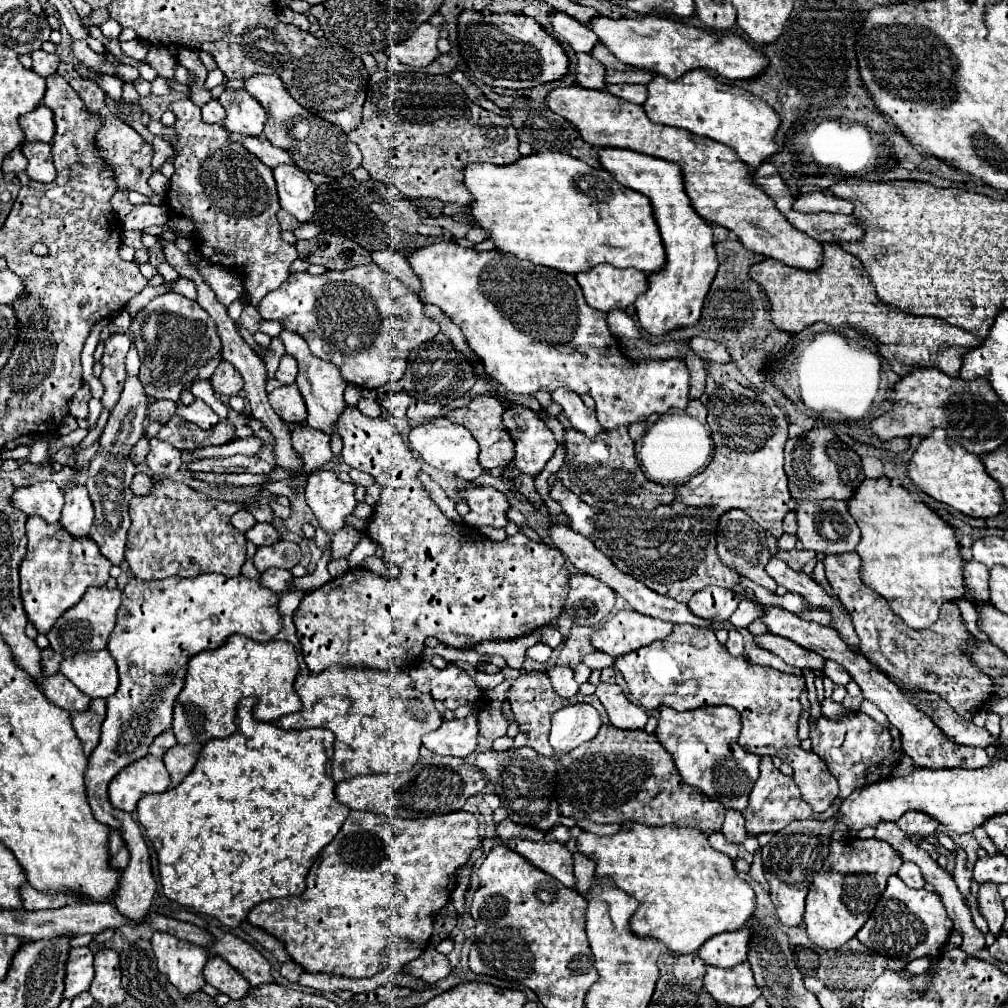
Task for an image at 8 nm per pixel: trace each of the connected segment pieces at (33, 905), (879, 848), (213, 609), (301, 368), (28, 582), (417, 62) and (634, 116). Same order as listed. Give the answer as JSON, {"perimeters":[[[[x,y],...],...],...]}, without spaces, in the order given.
{"perimeters":[[[[30,884],[20,888],[20,896],[24,900],[24,910],[30,910],[30,912],[62,908],[68,904],[66,894],[42,894],[42,892],[34,890]]],[[[844,838],[834,840],[830,845],[828,858],[824,860],[822,870],[814,876],[808,896],[806,896],[806,912],[804,924],[808,930],[808,938],[826,950],[838,948],[864,926],[870,912],[874,910],[884,886],[892,874],[902,866],[900,854],[888,846],[884,840],[876,838]]],[[[202,574],[196,578],[164,578],[160,582],[132,578],[122,590],[116,628],[108,640],[108,652],[118,664],[120,684],[116,694],[106,700],[102,738],[88,758],[86,790],[94,816],[102,824],[120,830],[128,844],[130,864],[122,872],[114,904],[124,918],[134,922],[134,926],[140,926],[148,916],[156,894],[156,882],[152,878],[148,846],[140,828],[130,814],[110,806],[108,784],[122,768],[144,758],[156,736],[170,730],[174,702],[184,688],[192,656],[202,650],[218,648],[232,634],[266,642],[272,640],[280,628],[278,596],[268,588],[262,588],[258,580],[246,576],[224,578],[222,574]]],[[[282,330],[280,338],[286,346],[286,354],[294,356],[298,362],[298,376],[296,376],[296,386],[300,388],[306,408],[308,408],[308,418],[306,424],[310,428],[322,430],[326,434],[332,434],[332,426],[338,420],[338,414],[344,410],[344,388],[348,386],[348,382],[344,382],[344,378],[340,378],[340,368],[332,366],[332,362],[324,362],[322,358],[312,356],[312,352],[308,350],[308,344],[304,342],[304,338],[300,338],[300,334],[292,334],[290,330]]],[[[30,516],[26,536],[28,550],[20,566],[20,594],[28,620],[34,622],[38,632],[46,634],[68,608],[80,602],[86,588],[106,586],[112,564],[100,554],[92,538],[72,538],[60,522],[48,524],[38,516]]],[[[426,22],[424,26],[420,26],[420,30],[416,30],[416,34],[410,40],[396,44],[392,50],[402,64],[416,66],[416,68],[428,66],[440,54],[436,48],[438,38],[440,38],[438,30]]],[[[578,84],[554,88],[546,104],[572,122],[584,142],[596,148],[628,148],[648,156],[676,162],[682,170],[684,188],[692,208],[708,222],[732,230],[746,250],[780,260],[792,268],[816,270],[822,262],[822,246],[802,230],[796,230],[774,206],[774,200],[754,184],[752,170],[724,144],[680,128],[650,122],[642,106],[624,102],[606,90],[588,90]]]]}

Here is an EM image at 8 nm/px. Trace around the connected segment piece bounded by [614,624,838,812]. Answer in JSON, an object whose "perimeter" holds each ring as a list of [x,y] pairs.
{"perimeter":[[[676,624],[672,634],[652,646],[634,650],[614,660],[628,684],[634,700],[652,710],[662,704],[674,710],[694,710],[708,704],[726,704],[740,712],[742,732],[740,746],[746,752],[758,756],[778,756],[782,762],[794,768],[796,786],[802,798],[812,806],[814,812],[824,812],[838,794],[838,782],[832,778],[824,760],[812,750],[806,752],[798,740],[798,718],[800,718],[800,694],[806,690],[804,676],[780,672],[772,666],[752,664],[744,656],[734,658],[726,646],[720,644],[712,630],[696,628],[690,624]]]}

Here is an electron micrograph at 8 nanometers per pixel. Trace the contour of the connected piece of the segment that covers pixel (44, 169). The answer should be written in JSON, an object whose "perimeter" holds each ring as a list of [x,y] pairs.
{"perimeter":[[[24,142],[22,152],[28,158],[28,176],[38,182],[52,182],[56,168],[52,166],[52,146],[44,142]]]}

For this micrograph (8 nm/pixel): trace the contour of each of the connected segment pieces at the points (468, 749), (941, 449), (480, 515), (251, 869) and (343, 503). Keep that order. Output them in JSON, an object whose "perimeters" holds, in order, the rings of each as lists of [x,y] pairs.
{"perimeters":[[[[470,714],[466,718],[444,720],[442,726],[422,738],[422,744],[440,756],[466,758],[478,746],[478,718]]],[[[940,428],[932,430],[932,434],[928,434],[920,442],[918,450],[914,452],[912,460],[908,462],[906,474],[922,492],[932,496],[934,500],[940,500],[940,502],[952,506],[954,510],[958,510],[966,516],[990,518],[1002,510],[1002,504],[1004,504],[1002,490],[1000,490],[998,482],[986,474],[980,456],[976,458],[974,454],[966,452],[960,444],[950,442],[946,432]]],[[[470,482],[468,488],[460,490],[460,496],[470,506],[470,516],[464,516],[464,522],[468,526],[504,528],[508,524],[506,514],[512,508],[512,504],[504,492],[492,486],[480,486]]],[[[246,700],[238,702],[238,714],[236,714],[236,732],[228,738],[216,738],[210,740],[200,756],[196,766],[192,768],[192,772],[180,782],[180,786],[166,790],[162,794],[146,794],[142,800],[138,800],[138,820],[140,824],[146,828],[146,836],[152,842],[158,860],[160,860],[160,882],[164,888],[164,894],[182,904],[182,906],[190,906],[200,914],[208,914],[214,916],[216,920],[220,920],[224,926],[228,928],[236,928],[240,926],[248,912],[264,902],[264,900],[272,900],[272,898],[284,898],[284,896],[300,896],[304,892],[304,878],[310,870],[310,866],[314,864],[314,858],[320,854],[320,850],[338,834],[342,822],[346,820],[350,808],[340,804],[334,796],[334,786],[336,782],[332,780],[332,762],[330,762],[330,754],[332,754],[332,742],[334,742],[334,734],[330,730],[324,728],[308,728],[308,730],[284,730],[276,724],[270,722],[258,722],[252,718],[252,704],[246,704]]],[[[318,470],[308,476],[308,506],[328,534],[344,528],[346,518],[356,510],[356,486],[336,478],[330,470]]]]}

